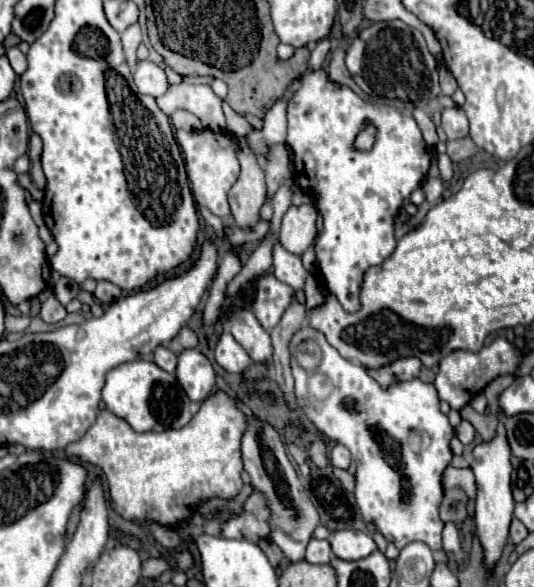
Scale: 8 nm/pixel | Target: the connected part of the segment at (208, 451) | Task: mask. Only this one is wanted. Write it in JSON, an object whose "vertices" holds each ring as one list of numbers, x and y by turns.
{"vertices":[[216,390,210,394,194,418,178,430,166,432,134,432,122,418,110,414,110,410,102,410,96,416,96,422,88,428,88,432,78,440,64,448,68,458,78,458,82,462,90,462,104,470,104,476,110,486,110,502,112,508,124,518,134,520,140,526,160,524,160,526,176,526,186,522,192,516,192,510,212,498,232,500,242,490,242,452,240,440,246,432,246,414,238,408,238,398,228,396,226,390]]}

